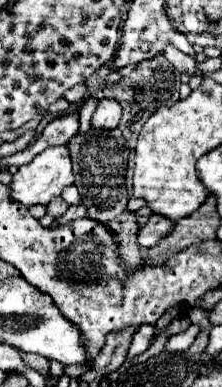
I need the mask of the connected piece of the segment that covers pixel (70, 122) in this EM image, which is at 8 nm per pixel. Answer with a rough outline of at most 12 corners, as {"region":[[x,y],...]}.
{"region":[[79,113],[53,119],[41,137],[65,145],[79,129]]}

